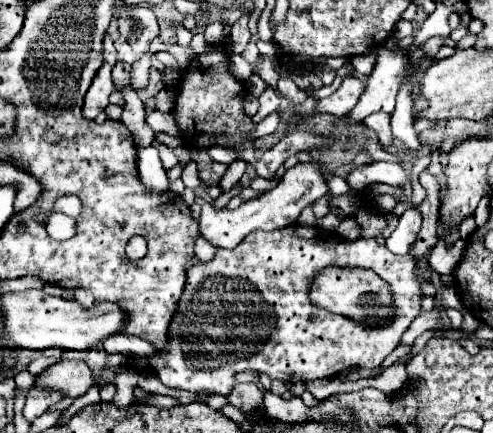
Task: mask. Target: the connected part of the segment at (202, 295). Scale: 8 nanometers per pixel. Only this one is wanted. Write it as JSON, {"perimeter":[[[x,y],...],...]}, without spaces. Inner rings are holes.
{"perimeter":[[[287,226],[285,230],[273,232],[255,230],[253,234],[249,234],[249,238],[243,238],[243,242],[235,250],[217,250],[213,262],[197,262],[187,270],[185,290],[179,298],[177,310],[167,330],[169,344],[161,350],[155,350],[153,356],[145,356],[141,358],[141,362],[133,362],[133,366],[127,368],[133,368],[137,372],[151,372],[155,376],[159,368],[159,378],[163,384],[195,394],[229,394],[237,384],[235,374],[249,368],[255,368],[257,372],[267,372],[271,378],[281,378],[283,382],[289,382],[293,376],[295,382],[309,382],[317,378],[333,378],[353,368],[377,368],[399,346],[403,332],[419,316],[419,304],[423,300],[419,292],[421,284],[423,282],[415,276],[415,260],[411,262],[411,254],[397,256],[385,246],[377,244],[373,238],[359,238],[351,242],[319,226]],[[327,264],[371,268],[381,280],[385,280],[395,298],[395,314],[391,316],[391,320],[385,320],[377,326],[365,326],[347,316],[313,306],[307,298],[307,284],[313,280],[315,272],[319,272],[319,268]],[[197,356],[209,356],[211,360],[229,360],[229,366],[205,368],[203,364],[199,364]]]}

